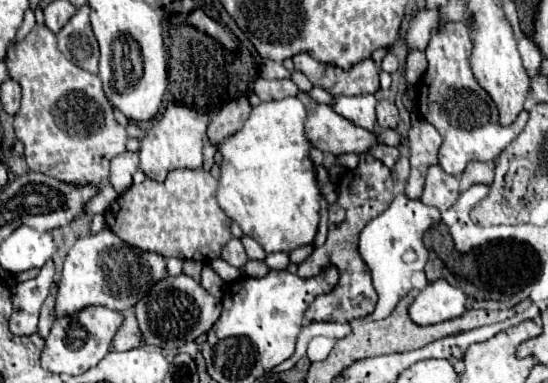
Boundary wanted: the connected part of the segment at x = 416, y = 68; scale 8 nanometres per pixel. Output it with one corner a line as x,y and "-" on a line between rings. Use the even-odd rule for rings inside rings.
414,49
414,51
408,53
408,61
406,61
406,81
408,81
408,85
416,85
422,79
426,65
428,65
426,55
422,51

